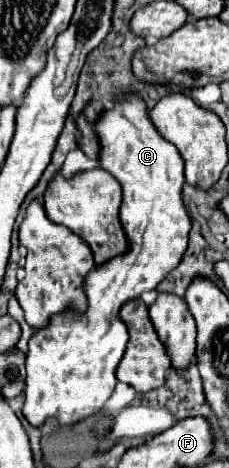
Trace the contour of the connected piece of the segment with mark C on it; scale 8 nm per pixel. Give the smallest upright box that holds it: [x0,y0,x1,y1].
[24,92,190,428]

